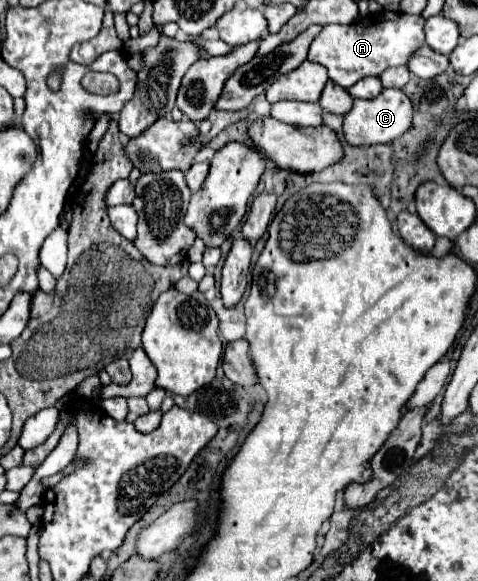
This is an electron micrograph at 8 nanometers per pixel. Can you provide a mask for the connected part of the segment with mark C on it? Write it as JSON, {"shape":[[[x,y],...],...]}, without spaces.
{"shape":[[[383,89],[381,95],[375,99],[355,99],[353,109],[345,115],[343,133],[351,145],[377,145],[377,143],[391,143],[393,139],[401,137],[411,125],[411,101],[405,97],[401,89]]]}

